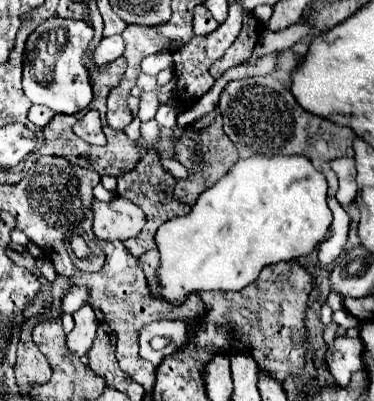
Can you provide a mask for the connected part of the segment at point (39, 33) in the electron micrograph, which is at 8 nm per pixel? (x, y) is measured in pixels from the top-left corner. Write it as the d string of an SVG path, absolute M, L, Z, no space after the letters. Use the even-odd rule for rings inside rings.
M50 17L26 41L22 89L32 103L50 107L56 113L76 115L92 101L90 71L86 67L86 49L94 29L86 21Z

